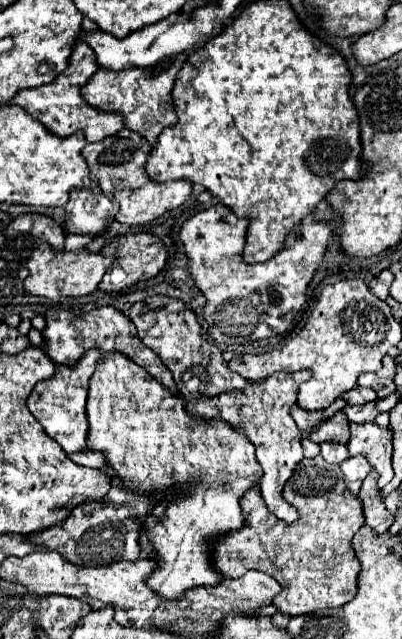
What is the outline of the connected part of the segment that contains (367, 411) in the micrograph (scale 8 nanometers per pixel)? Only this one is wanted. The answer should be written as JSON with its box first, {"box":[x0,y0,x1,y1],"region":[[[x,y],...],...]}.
{"box":[343,403,379,423],"region":[[[365,403],[359,407],[345,407],[343,409],[347,419],[353,423],[365,423],[365,421],[373,421],[379,415],[379,409],[375,403]]]}

